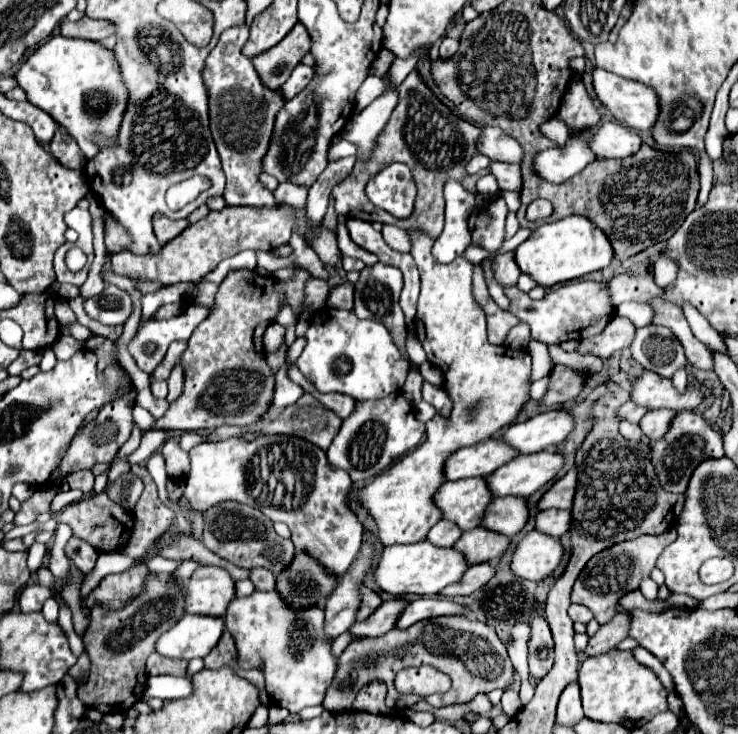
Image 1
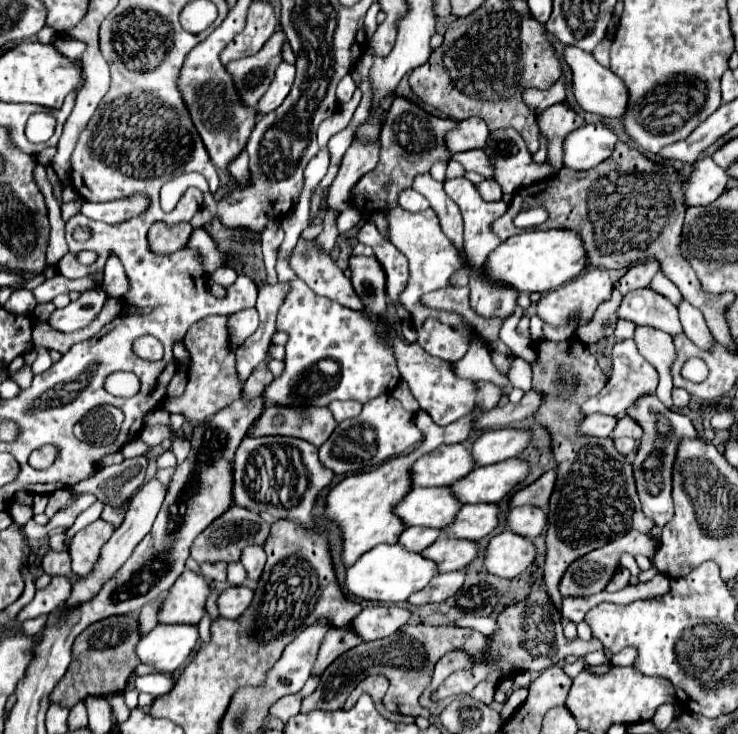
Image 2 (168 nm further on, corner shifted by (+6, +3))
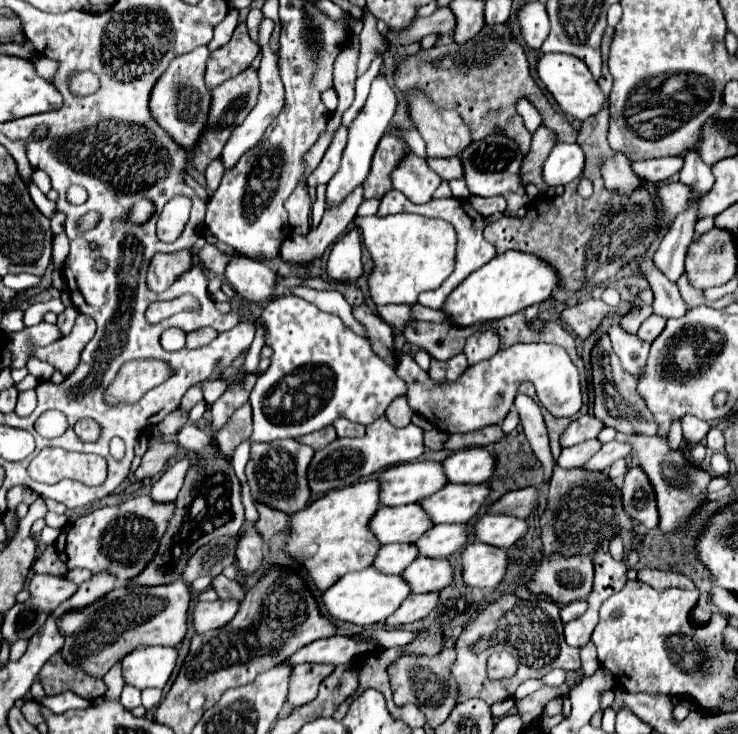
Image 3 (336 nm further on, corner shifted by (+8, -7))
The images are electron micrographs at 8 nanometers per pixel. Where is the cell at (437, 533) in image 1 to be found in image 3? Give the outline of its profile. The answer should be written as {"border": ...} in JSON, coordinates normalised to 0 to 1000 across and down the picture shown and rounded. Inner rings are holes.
{"border":[[[523,741],[515,747],[507,771],[515,774],[515,779],[526,782],[545,782],[553,768],[558,768],[569,757],[564,741]]]}

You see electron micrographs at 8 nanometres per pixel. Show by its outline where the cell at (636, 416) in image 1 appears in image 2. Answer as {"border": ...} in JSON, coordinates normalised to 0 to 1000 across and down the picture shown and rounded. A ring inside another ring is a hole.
{"border":[[[802,564],[797,569],[789,572],[786,578],[786,591],[791,594],[805,594],[805,597],[821,597],[827,594],[827,589],[835,580],[835,569],[832,567],[821,567],[821,564]]]}

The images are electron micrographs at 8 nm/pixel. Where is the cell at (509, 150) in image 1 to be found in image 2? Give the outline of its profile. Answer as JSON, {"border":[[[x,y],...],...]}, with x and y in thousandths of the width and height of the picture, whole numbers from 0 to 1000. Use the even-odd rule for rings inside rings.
{"border":[[[631,161],[618,169],[610,183],[604,183],[604,202],[615,207],[656,202],[659,191],[664,185],[664,177],[653,161]]]}

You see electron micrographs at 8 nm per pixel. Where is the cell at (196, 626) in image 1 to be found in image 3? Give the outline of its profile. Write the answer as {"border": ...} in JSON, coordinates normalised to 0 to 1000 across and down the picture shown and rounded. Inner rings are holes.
{"border":[[[190,880],[165,899],[171,932],[184,937],[222,937],[241,899],[236,880]]]}

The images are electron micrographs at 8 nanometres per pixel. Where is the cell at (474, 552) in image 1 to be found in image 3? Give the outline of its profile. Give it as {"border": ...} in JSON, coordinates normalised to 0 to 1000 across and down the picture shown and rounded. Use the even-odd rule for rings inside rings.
{"border":[[[566,757],[545,785],[547,790],[553,790],[553,796],[558,796],[561,807],[585,807],[612,796],[615,774],[604,760]]]}

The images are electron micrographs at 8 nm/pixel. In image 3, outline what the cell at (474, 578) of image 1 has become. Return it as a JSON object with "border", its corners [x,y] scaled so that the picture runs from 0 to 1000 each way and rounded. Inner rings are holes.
{"border":[[[596,807],[558,809],[558,812],[553,812],[553,817],[547,817],[547,823],[531,839],[526,839],[523,850],[542,853],[542,850],[556,850],[556,847],[572,845],[591,828],[593,817],[596,817]]]}

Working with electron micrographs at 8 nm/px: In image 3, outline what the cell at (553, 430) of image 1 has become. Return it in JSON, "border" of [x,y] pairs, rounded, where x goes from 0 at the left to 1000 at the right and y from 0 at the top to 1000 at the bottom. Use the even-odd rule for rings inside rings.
{"border":[[[631,610],[615,616],[599,632],[607,654],[618,659],[650,659],[664,654],[667,643],[672,643],[672,621],[659,610]]]}

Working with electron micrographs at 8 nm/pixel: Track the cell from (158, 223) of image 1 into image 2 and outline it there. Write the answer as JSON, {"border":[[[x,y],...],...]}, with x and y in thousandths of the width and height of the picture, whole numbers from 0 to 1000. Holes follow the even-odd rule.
{"border":[[[209,305],[201,316],[201,332],[203,332],[203,341],[209,346],[233,346],[238,341],[247,341],[252,338],[252,330],[260,319],[260,308],[257,305],[241,305],[236,311],[228,311],[222,305]]]}

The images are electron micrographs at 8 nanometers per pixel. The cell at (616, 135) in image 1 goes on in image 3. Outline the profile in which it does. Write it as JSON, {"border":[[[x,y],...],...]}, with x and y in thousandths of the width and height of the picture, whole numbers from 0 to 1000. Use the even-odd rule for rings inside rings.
{"border":[[[753,196],[745,207],[734,240],[737,245],[751,253],[767,253],[775,245],[789,240],[791,232],[791,207],[783,196]]]}

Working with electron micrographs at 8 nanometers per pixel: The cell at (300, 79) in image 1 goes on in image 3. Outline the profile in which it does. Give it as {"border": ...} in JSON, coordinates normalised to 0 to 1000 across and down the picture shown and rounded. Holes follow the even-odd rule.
{"border":[[[360,23],[351,34],[350,57],[355,74],[355,84],[352,84],[352,95],[350,95],[350,104],[352,104],[352,131],[350,131],[350,142],[341,147],[341,153],[333,158],[333,163],[314,180],[312,191],[306,193],[306,199],[304,199],[304,204],[301,204],[301,221],[304,221],[306,232],[314,229],[314,226],[322,221],[322,215],[325,215],[333,204],[344,202],[344,199],[352,193],[358,177],[369,169],[369,163],[371,163],[371,161],[382,153],[382,147],[385,147],[385,114],[382,114],[382,109],[379,109],[377,76],[374,76],[366,65],[366,50],[371,35],[371,29]]]}

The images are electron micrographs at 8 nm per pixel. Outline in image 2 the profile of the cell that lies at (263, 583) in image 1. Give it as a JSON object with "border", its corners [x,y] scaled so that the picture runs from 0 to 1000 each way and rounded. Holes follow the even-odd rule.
{"border":[[[333,744],[333,749],[328,749],[328,760],[325,766],[331,768],[333,779],[336,779],[336,790],[350,790],[358,768],[360,768],[360,752],[352,744]]]}

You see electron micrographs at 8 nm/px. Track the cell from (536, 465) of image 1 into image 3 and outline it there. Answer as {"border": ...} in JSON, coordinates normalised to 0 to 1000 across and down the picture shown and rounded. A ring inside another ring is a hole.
{"border":[[[661,657],[653,659],[604,659],[596,670],[572,681],[580,703],[588,714],[623,714],[637,711],[648,700],[650,689],[661,681],[667,665]]]}

